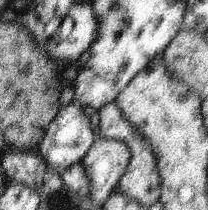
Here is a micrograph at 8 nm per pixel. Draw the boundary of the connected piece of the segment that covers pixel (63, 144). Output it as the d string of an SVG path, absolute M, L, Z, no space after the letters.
M75 99L70 105L61 108L40 145L39 153L51 168L63 175L73 165L83 163L88 152L95 147L98 138L92 127L92 119L86 115L86 106Z

